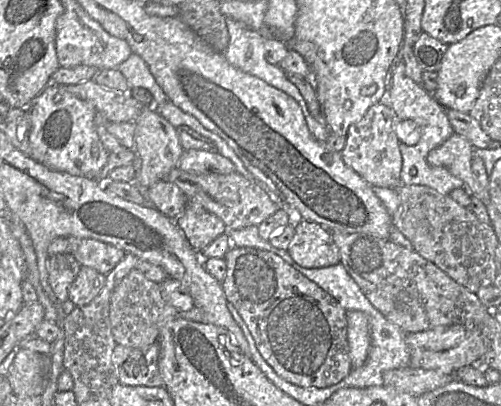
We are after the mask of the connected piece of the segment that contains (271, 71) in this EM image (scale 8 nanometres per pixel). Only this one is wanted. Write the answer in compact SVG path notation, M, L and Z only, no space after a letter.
M226 17L226 25L229 32L229 44L223 53L226 60L234 67L265 81L267 84L283 91L292 97L300 106L305 118L305 122L312 136L318 141L327 141L331 133L326 123L321 123L311 116L306 106L306 102L304 101L298 88L289 81L284 70L279 65L271 64L266 60L264 56L264 34L260 31L250 29L249 27L233 20L230 17Z

